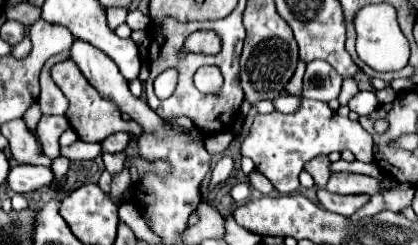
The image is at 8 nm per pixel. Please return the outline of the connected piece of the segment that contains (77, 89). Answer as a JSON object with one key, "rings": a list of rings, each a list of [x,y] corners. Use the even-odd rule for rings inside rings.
{"rings":[[[73,59],[55,63],[53,69],[51,69],[51,77],[53,77],[55,85],[63,91],[63,95],[69,101],[69,109],[67,109],[65,115],[67,115],[71,127],[77,131],[79,139],[83,139],[87,143],[101,143],[105,137],[109,137],[109,135],[113,135],[117,131],[141,135],[141,127],[137,123],[125,123],[121,119],[121,111],[111,101],[105,101],[105,97],[101,97],[99,91],[85,81],[85,77],[79,73],[79,67],[75,65]]]}

